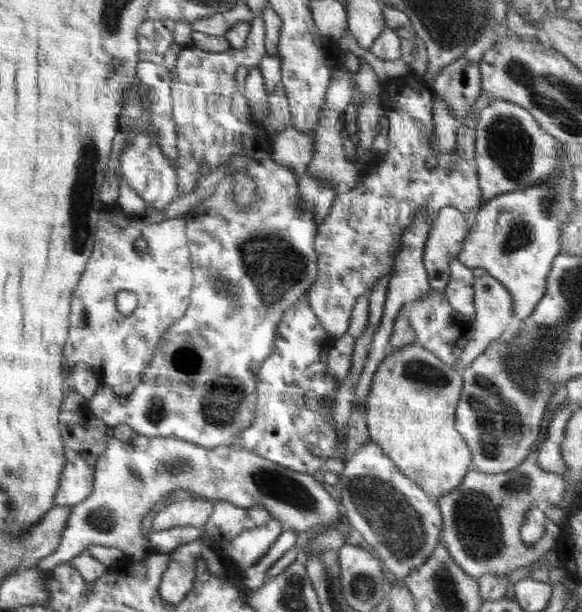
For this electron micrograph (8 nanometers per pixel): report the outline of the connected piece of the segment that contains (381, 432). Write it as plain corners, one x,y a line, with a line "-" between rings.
419,343
408,344
408,346
404,346
402,350
394,350
394,353
390,353
390,356
387,356
387,358
382,360
382,364
378,366
378,370
374,374
374,378
372,378
369,389
370,394
368,394
368,398
366,398
365,412
369,438
378,444
378,446
381,446
381,449
388,455
388,458
393,460
395,466
398,468
398,471
404,474
407,478
410,478
410,480
413,480
432,498
438,498
439,496
448,494
453,488
460,485
462,479
466,478
466,474
468,474
472,468
472,455
468,445
455,429
455,412
461,396
460,392
463,390
463,378
456,374
454,368
443,364
434,353
429,352
426,348
422,348

